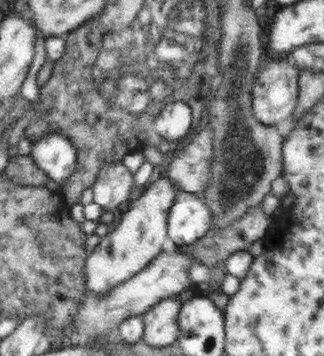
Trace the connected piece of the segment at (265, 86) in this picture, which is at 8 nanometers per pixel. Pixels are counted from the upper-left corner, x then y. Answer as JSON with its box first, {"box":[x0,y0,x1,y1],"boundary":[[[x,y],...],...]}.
{"box":[253,57,299,126],"boundary":[[[289,57],[271,60],[262,69],[253,87],[256,117],[267,126],[275,126],[295,114],[299,102],[299,71]]]}

